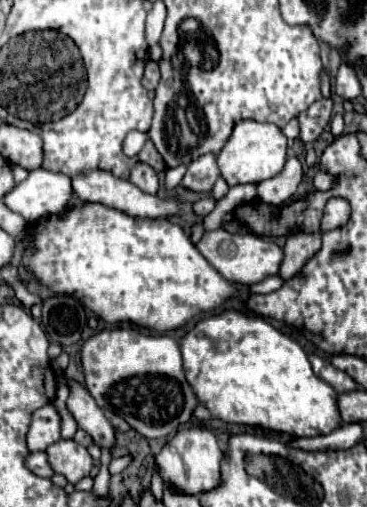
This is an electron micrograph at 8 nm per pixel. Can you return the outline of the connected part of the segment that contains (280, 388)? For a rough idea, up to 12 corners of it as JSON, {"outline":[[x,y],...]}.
{"outline":[[235,309],[181,339],[197,401],[297,437],[341,425],[299,343]]}

